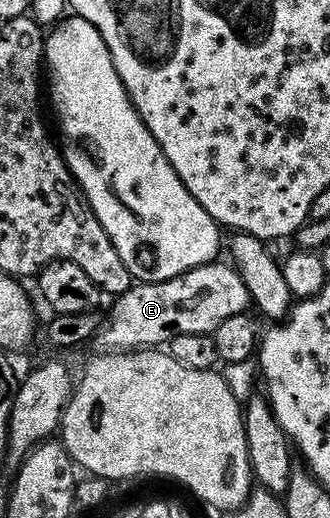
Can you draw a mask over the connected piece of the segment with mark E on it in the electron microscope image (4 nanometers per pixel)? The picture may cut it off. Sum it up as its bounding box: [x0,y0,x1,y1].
[96,260,252,352]

